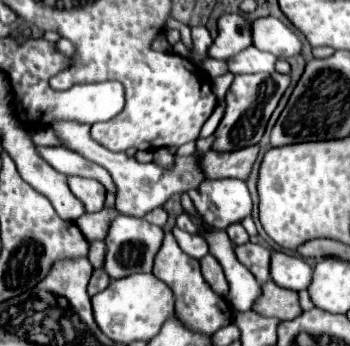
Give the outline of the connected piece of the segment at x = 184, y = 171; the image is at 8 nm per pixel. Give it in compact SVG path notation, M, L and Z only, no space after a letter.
M54 120L52 130L56 132L62 146L86 156L88 160L104 166L110 172L110 176L112 176L112 180L114 180L114 184L118 188L116 210L120 214L146 216L154 208L164 206L166 200L170 200L172 194L182 194L182 192L188 192L192 188L198 188L202 184L202 180L206 180L204 170L200 166L200 152L194 152L190 156L174 156L174 164L170 168L162 168L162 166L158 166L154 162L142 164L136 158L128 158L122 152L118 154L118 152L112 152L112 150L100 146L96 140L92 140L88 124L74 122L74 120Z

